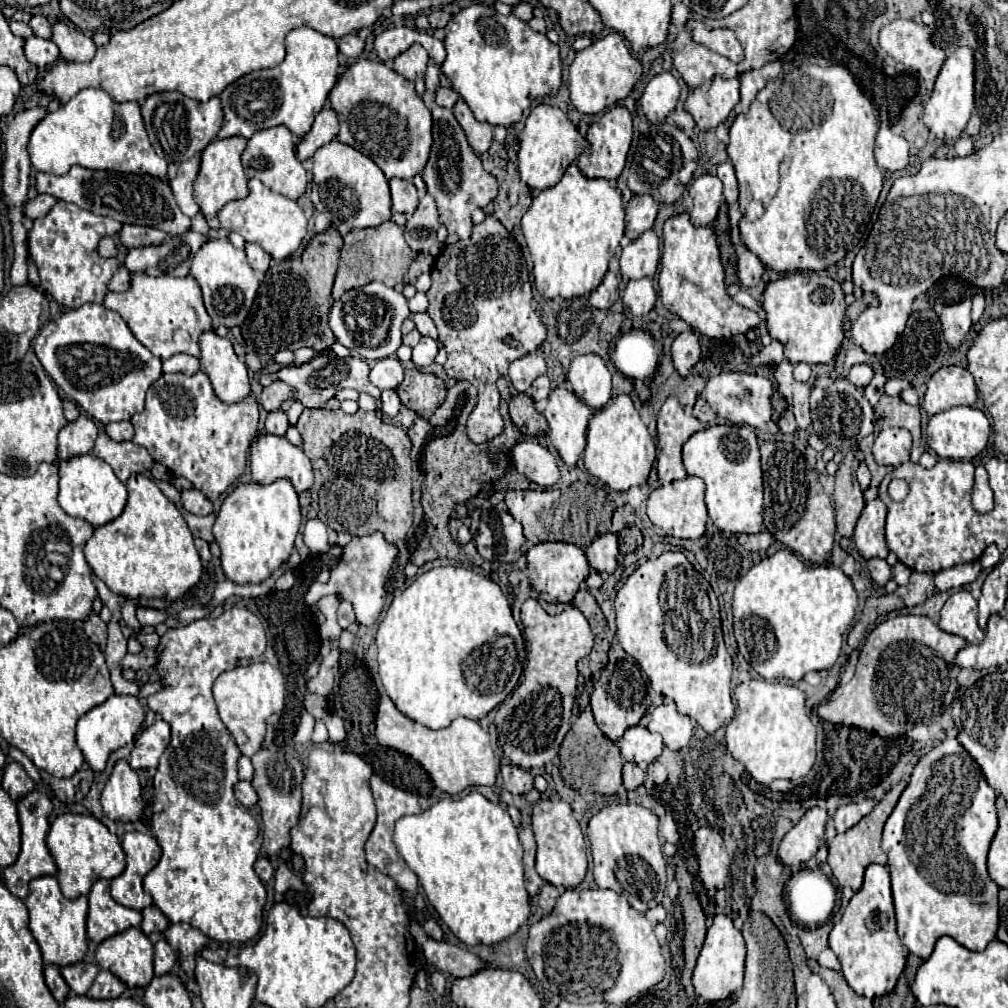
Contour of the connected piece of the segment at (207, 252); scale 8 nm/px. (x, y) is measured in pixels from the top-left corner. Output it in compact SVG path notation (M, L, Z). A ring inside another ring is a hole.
M209 238L193 258L191 276L201 286L203 302L215 328L235 328L245 322L259 288L259 280L247 262L245 250L237 250L229 238Z

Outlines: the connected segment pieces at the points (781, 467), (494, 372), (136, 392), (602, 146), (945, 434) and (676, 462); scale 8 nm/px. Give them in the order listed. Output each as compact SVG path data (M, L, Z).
M763 442L761 468L765 484L765 528L775 540L789 546L813 564L823 564L833 550L835 514L831 496L823 490L815 468L809 468L803 454L789 442Z
M485 216L485 220L473 226L473 234L467 240L459 240L455 244L447 244L443 252L437 256L433 272L433 286L427 292L429 308L427 314L433 318L439 330L439 342L447 350L445 372L455 380L469 380L477 390L477 404L467 420L467 436L481 444L493 436L503 432L503 418L499 414L499 390L497 380L507 374L507 368L513 360L533 352L547 336L547 328L531 308L531 284L527 276L527 264L521 254L515 238L505 230L505 226L493 218Z
M83 304L51 320L33 340L33 350L53 382L103 424L129 420L141 412L145 392L161 376L161 360L131 334L117 312L99 304Z
M615 106L609 112L605 112L601 116L599 122L593 122L587 130L587 140L591 144L591 152L583 154L583 158L577 158L577 166L579 170L587 176L587 178L605 178L605 180L615 180L619 178L623 166L625 166L625 158L631 146L631 138L633 138L633 122L631 122L631 114L625 106Z
M951 408L947 412L935 414L927 424L927 438L929 446L937 452L941 458L951 460L971 460L975 458L989 440L989 420L979 408Z
M669 396L665 400L657 416L657 474L663 482L681 480L687 476L681 460L681 446L691 434L703 428L705 424L701 424L695 416L687 416L683 412L683 406L675 396Z

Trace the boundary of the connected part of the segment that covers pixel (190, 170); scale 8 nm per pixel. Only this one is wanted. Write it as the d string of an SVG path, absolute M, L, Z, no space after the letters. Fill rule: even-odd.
M199 154L187 162L181 162L177 176L173 180L169 180L169 186L173 190L173 196L177 198L181 212L191 218L199 212L199 206L193 198L193 180L197 176L197 170L199 170Z

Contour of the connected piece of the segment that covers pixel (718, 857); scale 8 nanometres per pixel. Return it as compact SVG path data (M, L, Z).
M699 828L695 832L695 854L699 860L699 876L707 890L723 888L729 879L731 858L725 850L723 838L713 828Z

